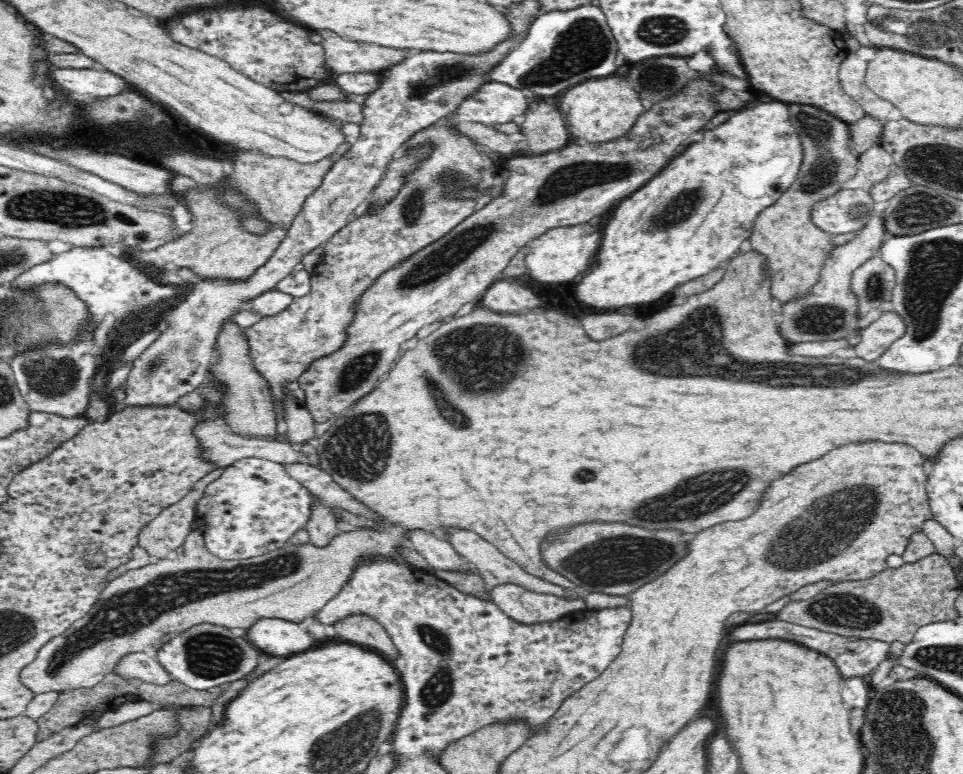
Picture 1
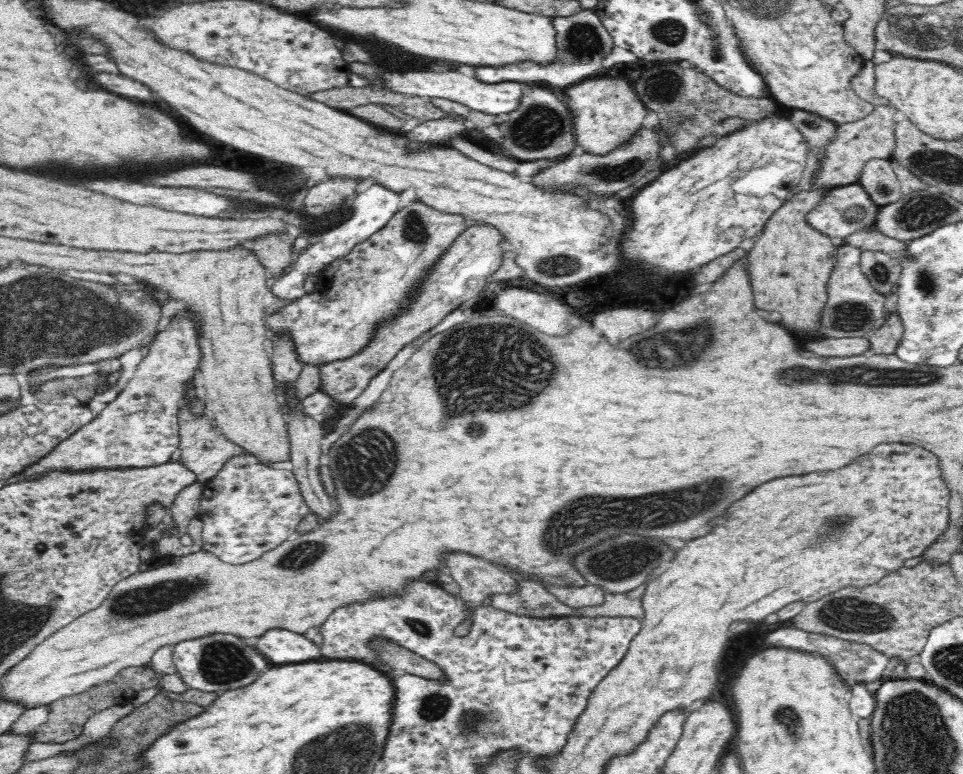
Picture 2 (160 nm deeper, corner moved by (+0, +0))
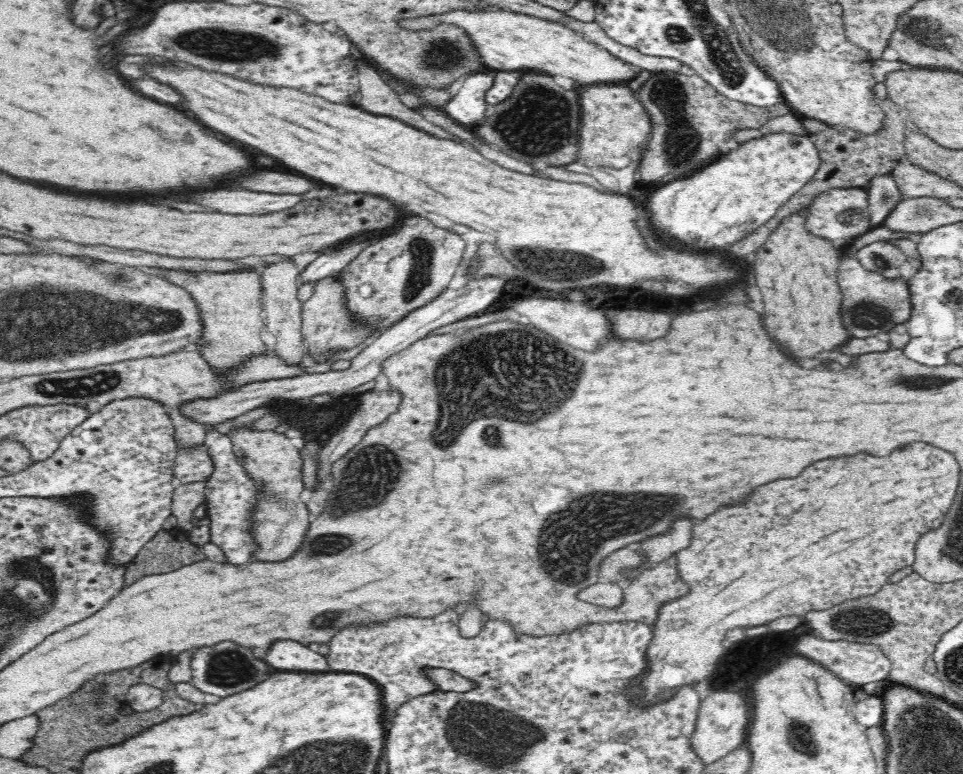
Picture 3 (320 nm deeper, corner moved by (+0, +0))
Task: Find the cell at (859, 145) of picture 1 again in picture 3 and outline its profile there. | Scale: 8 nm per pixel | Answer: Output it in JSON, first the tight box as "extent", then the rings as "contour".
{"extent":[722,98,908,258],"contour":[[[890,98],[882,100],[882,108],[886,113],[886,119],[883,120],[883,129],[878,136],[865,136],[864,133],[852,131],[840,127],[828,127],[828,130],[820,132],[814,136],[814,145],[818,148],[818,153],[822,159],[820,168],[814,173],[814,178],[810,179],[796,194],[789,198],[778,208],[778,214],[765,222],[758,230],[754,230],[750,236],[742,238],[734,246],[724,246],[722,250],[728,252],[734,258],[748,258],[754,256],[768,240],[768,237],[779,227],[779,224],[786,220],[788,216],[805,210],[806,206],[814,200],[817,194],[832,189],[867,189],[869,182],[876,175],[890,175],[893,170],[905,161],[905,121],[908,119],[908,112],[892,103]]]}

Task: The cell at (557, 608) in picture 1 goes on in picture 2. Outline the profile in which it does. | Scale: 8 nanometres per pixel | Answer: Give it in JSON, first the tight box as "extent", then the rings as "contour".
{"extent":[444,552,518,636],"contour":[[[454,552],[454,554],[444,556],[444,560],[446,560],[446,567],[450,569],[450,576],[460,585],[460,598],[464,601],[467,613],[465,620],[455,629],[455,635],[466,636],[470,634],[472,624],[474,624],[473,610],[482,606],[482,602],[489,597],[494,597],[496,594],[512,593],[518,587],[518,584],[512,574],[508,574],[500,567],[484,562],[476,556],[470,556],[470,554]]]}

